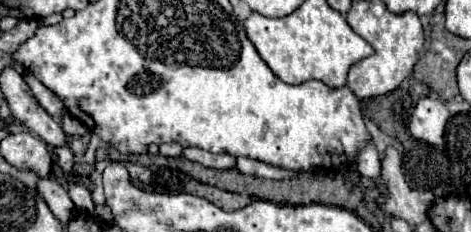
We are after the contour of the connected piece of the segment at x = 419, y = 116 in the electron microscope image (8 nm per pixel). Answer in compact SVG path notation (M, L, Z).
M437 96L421 98L413 110L413 116L409 122L409 132L417 140L423 140L433 146L443 146L445 144L445 140L443 140L445 126L449 122L449 118L451 118L451 114L441 98L437 98Z

